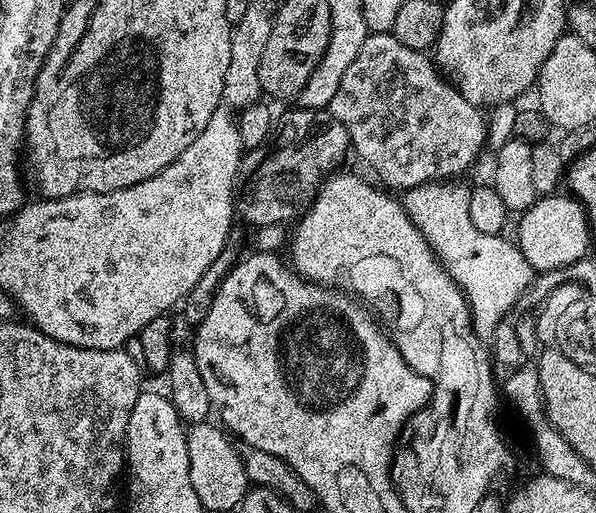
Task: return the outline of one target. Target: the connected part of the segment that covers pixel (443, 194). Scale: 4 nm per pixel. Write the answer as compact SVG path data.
M456 180L432 181L403 193L407 215L441 260L441 266L453 276L469 303L473 329L477 337L492 342L495 329L510 316L513 304L526 296L526 289L533 283L535 271L512 240L505 235L483 235L471 223L469 210L470 186L457 185Z

